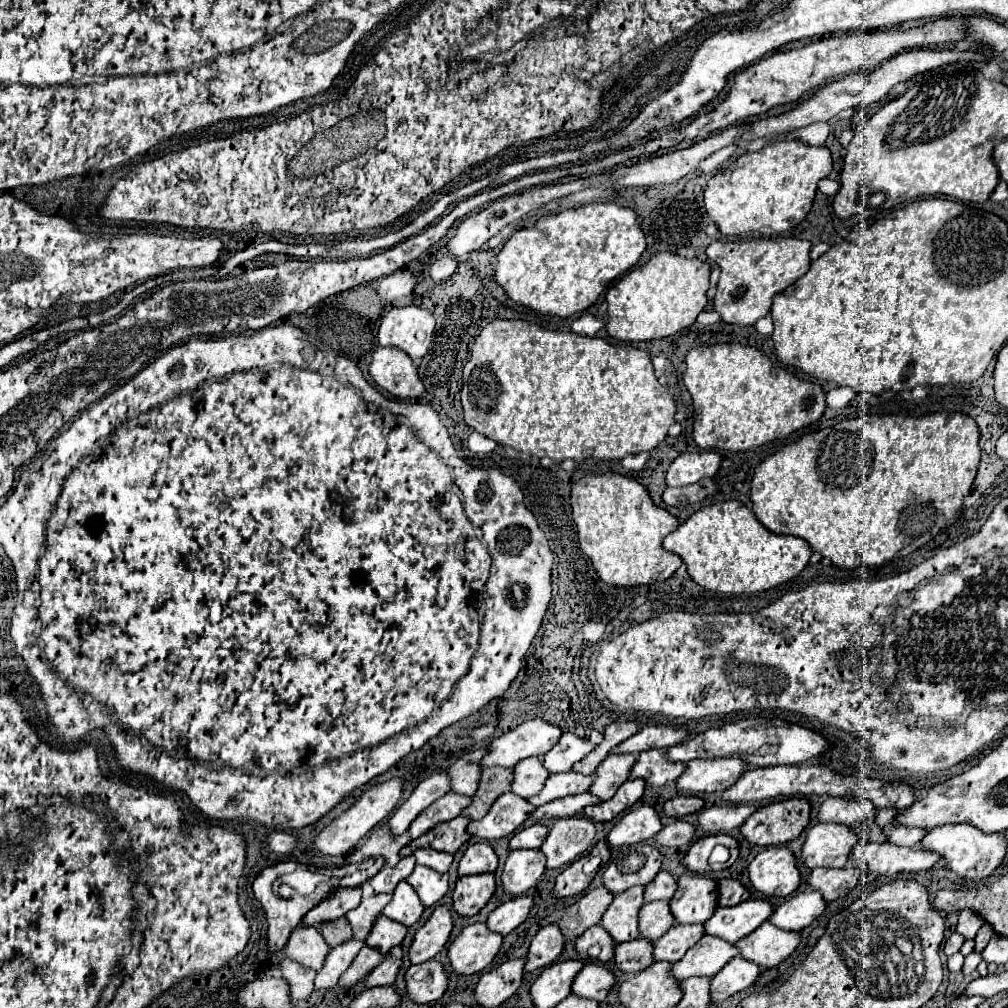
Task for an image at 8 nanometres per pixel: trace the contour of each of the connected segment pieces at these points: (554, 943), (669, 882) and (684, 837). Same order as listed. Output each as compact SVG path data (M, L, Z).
M547 925L537 931L529 945L527 953L527 963L525 963L525 973L531 973L539 967L551 965L563 951L563 935L557 925Z
M659 871L655 879L649 885L645 885L645 901L649 903L649 901L659 901L659 899L671 899L675 889L677 889L677 881L669 873Z
M677 819L677 821L665 825L653 839L663 847L681 847L691 841L693 833L695 833L695 827L691 823Z

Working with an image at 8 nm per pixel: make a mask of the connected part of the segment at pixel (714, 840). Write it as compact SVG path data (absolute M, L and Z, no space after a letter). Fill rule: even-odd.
M707 835L707 837L697 839L697 841L689 847L689 851L687 851L683 863L685 863L685 867L687 867L691 873L703 875L703 873L721 871L721 869L733 865L737 857L739 857L739 847L737 847L737 841L735 841L731 835ZM719 843L729 847L731 859L729 859L725 865L709 865L709 861L707 861L707 859L709 859L709 853L711 853L713 847L719 845Z

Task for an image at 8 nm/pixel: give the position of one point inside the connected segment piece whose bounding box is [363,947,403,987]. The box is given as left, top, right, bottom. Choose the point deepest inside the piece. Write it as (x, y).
(384, 974)

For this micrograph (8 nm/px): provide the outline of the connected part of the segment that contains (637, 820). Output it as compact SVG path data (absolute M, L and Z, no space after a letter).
M641 805L641 807L627 811L621 817L621 821L609 831L607 843L611 847L635 845L635 843L651 839L659 829L661 829L659 815L653 811L653 807Z

